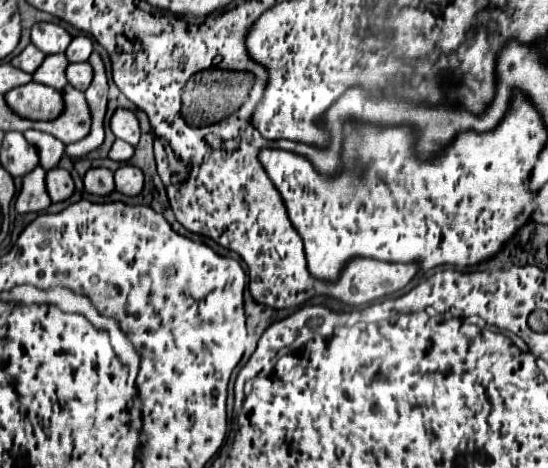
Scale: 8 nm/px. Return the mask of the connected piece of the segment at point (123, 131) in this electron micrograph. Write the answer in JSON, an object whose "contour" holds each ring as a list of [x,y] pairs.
{"contour":[[[116,109],[116,113],[112,115],[112,119],[110,119],[110,129],[112,129],[112,133],[118,137],[118,139],[122,139],[122,141],[126,141],[126,143],[130,143],[130,145],[138,145],[138,141],[140,141],[140,125],[138,125],[138,117],[136,117],[136,113],[134,111],[130,111],[130,109]]]}

